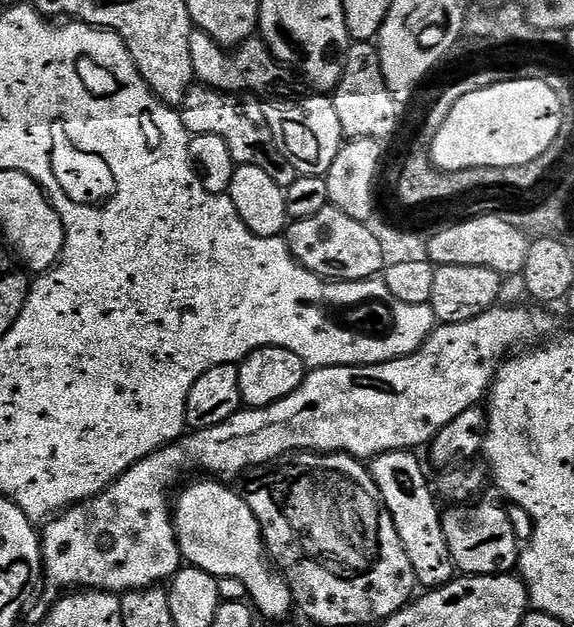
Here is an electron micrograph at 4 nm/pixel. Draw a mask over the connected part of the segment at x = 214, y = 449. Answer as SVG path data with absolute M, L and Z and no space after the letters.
M538 306L502 307L489 308L468 322L438 324L419 351L410 356L401 356L398 360L352 368L315 368L307 371L304 382L292 390L288 398L280 398L280 402L272 402L263 408L240 410L228 418L228 422L220 422L220 426L199 428L183 434L173 444L165 444L148 458L136 462L136 466L109 484L99 496L51 519L41 529L45 583L50 583L54 588L66 588L62 590L125 594L136 588L152 588L169 581L184 564L174 529L172 493L187 479L185 476L189 472L230 482L233 476L241 477L252 468L273 464L275 460L281 460L292 452L373 458L385 452L418 450L421 444L422 447L429 445L434 436L440 434L448 422L452 422L452 418L460 418L464 410L483 403L499 368L507 359L506 351L509 348L518 347L518 350L522 350L527 346L538 346L555 335L554 320L546 313L549 311Z

